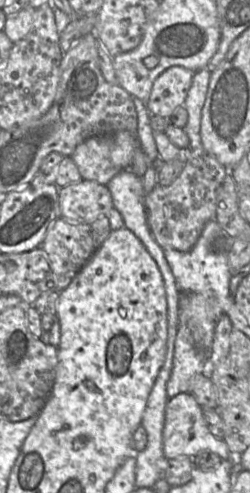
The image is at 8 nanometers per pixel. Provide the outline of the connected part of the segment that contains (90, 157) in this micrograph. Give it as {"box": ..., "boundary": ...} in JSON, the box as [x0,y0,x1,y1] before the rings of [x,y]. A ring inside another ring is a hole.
{"box":[71,131,139,185],"boundary":[[[128,131],[109,136],[94,136],[79,144],[71,155],[81,178],[106,185],[116,174],[126,169],[139,146]]]}

